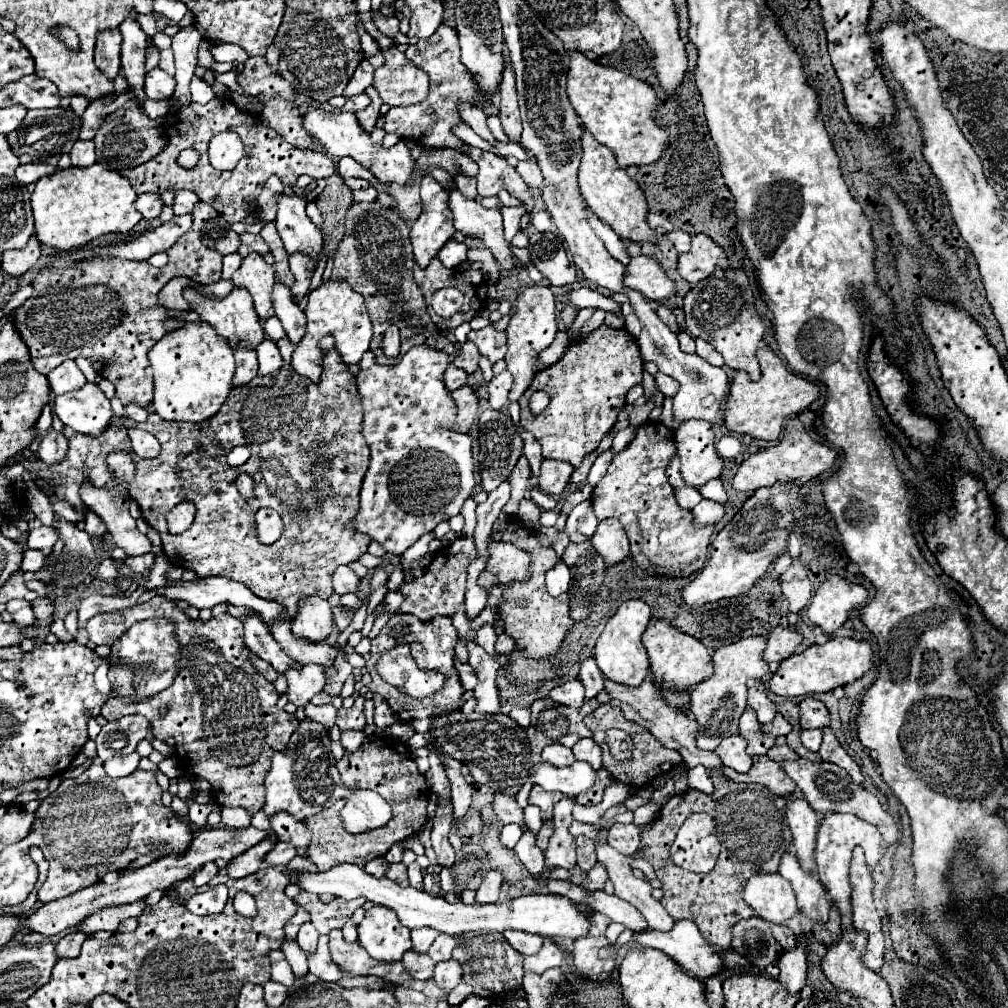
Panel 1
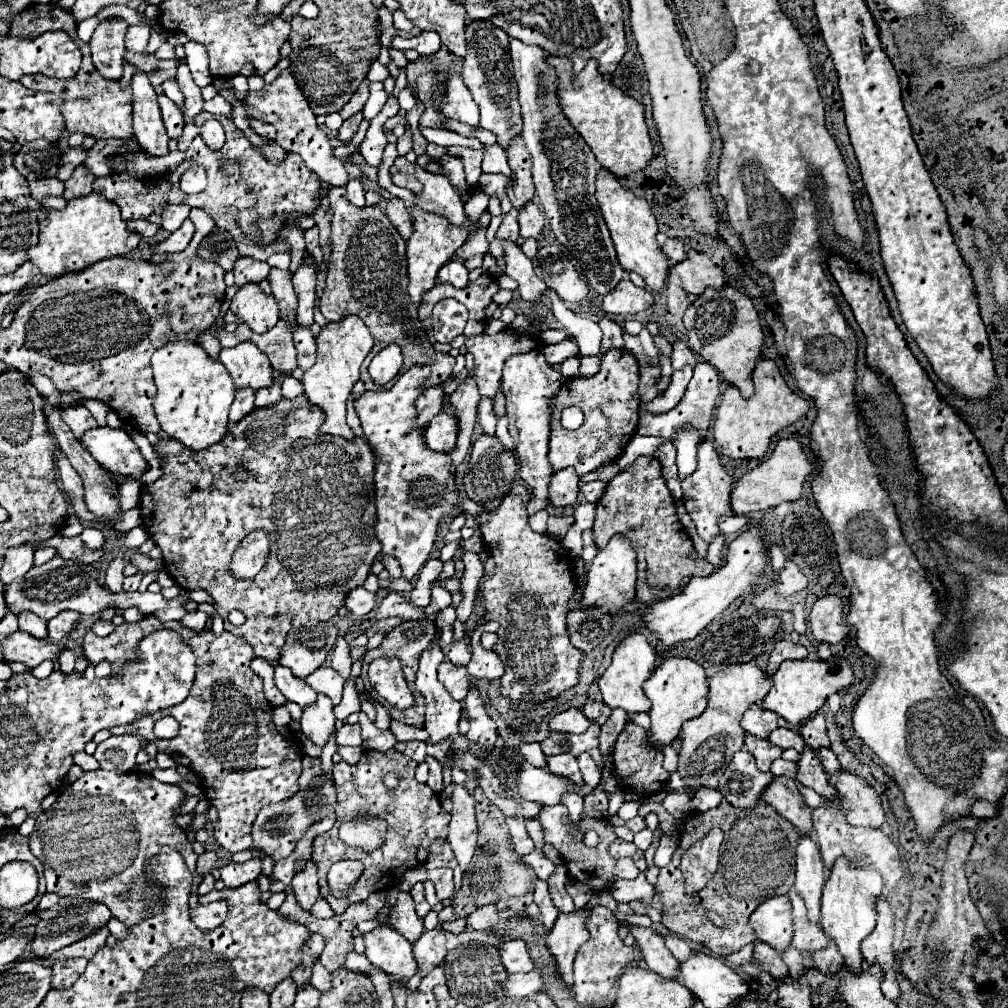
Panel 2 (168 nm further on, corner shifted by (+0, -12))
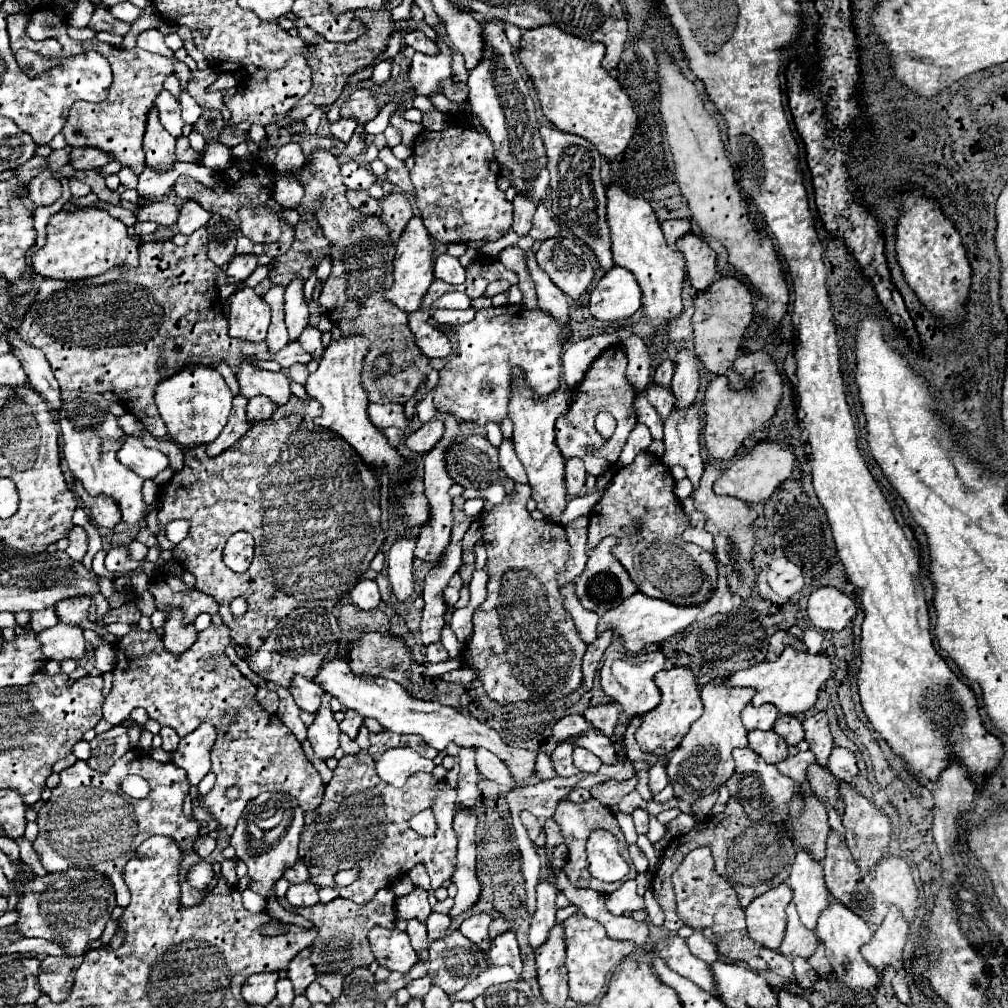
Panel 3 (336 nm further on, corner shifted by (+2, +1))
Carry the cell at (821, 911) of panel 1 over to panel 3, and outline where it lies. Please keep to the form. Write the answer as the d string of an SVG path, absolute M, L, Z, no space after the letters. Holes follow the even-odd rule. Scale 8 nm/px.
M791 903L787 907L787 933L785 933L785 939L783 939L781 947L779 947L779 953L787 955L789 959L795 959L795 957L809 959L813 955L813 951L817 949L817 945L819 945L817 935L813 931L809 931L799 921L795 905Z

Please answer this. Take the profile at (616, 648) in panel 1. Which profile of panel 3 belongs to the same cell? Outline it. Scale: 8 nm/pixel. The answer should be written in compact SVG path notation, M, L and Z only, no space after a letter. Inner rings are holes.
M655 651L655 653L639 653L639 655L621 655L621 653L611 653L599 675L601 675L601 687L603 691L613 699L617 701L629 715L643 715L643 713L649 713L651 709L655 709L661 701L661 693L655 685L655 675L665 667L665 657L663 653Z

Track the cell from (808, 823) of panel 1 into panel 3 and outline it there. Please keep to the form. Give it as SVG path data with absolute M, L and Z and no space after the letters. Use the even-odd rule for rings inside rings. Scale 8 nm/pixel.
M801 849L801 853L797 853L793 861L789 887L793 891L793 903L797 907L801 923L807 929L815 931L817 917L829 905L831 895L825 887L821 863L813 861L813 857L805 849Z

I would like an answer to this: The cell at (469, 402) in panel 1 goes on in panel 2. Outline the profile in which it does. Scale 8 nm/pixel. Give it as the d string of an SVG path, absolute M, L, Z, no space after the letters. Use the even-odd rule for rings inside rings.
M441 412L427 424L425 440L427 446L437 452L451 452L451 448L455 448L457 434L459 434L459 424L455 424L455 416Z

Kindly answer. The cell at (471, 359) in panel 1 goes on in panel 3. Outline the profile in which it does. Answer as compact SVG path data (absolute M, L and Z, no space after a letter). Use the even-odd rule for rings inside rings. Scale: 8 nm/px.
M447 415L445 419L445 435L443 439L437 443L437 447L433 451L429 451L425 455L425 495L429 499L431 505L431 519L425 527L421 527L419 531L419 539L417 539L417 547L415 547L415 557L423 559L427 563L441 563L445 549L451 541L451 527L453 527L453 515L451 515L451 497L449 497L449 487L453 485L453 479L449 479L449 473L445 469L445 449L449 447L451 441L455 441L459 437L459 425L457 419L453 415Z

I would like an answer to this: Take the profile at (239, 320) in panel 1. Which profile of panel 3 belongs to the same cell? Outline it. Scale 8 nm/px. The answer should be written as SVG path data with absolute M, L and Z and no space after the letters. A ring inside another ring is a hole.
M255 359L243 361L237 373L237 381L241 387L241 395L247 399L265 395L269 397L275 405L285 405L291 399L291 389L289 383L291 379L285 373L273 373L273 371L261 371L253 365Z

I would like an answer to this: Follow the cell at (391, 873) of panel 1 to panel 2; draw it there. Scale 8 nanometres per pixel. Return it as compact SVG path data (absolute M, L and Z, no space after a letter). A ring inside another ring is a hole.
M399 892L397 902L389 914L389 924L397 928L409 942L415 942L425 932L423 922L419 920L415 912L415 902L409 892Z

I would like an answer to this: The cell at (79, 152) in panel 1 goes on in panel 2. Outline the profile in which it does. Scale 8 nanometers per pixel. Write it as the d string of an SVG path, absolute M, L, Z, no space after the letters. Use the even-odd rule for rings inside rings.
M83 164L77 166L73 176L65 182L63 198L71 200L71 198L77 198L77 196L89 194L93 190L93 182L95 182L95 176L91 176L91 172L87 172L87 168L83 168Z

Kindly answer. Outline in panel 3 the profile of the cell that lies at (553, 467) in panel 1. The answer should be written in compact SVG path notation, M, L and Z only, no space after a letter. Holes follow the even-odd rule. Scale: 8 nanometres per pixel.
M573 457L567 461L567 467L565 467L565 485L567 485L567 495L569 497L577 497L585 485L585 477L587 477L587 471L585 471L585 465L581 463L581 459Z

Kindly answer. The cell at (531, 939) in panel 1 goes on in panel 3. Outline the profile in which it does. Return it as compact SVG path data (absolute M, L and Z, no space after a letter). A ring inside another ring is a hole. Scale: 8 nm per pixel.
M507 931L491 941L489 961L491 965L509 965L515 969L515 973L521 973L523 963L521 963L521 955L513 931Z

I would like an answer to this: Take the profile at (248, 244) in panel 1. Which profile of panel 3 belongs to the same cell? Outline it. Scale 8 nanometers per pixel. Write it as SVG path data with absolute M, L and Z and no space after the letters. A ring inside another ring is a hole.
M235 255L227 267L227 283L241 283L245 281L253 269L257 267L257 257L255 255Z

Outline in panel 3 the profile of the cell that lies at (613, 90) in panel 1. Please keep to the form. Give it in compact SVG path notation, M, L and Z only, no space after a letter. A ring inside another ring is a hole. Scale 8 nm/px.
M537 27L523 31L517 53L533 81L545 117L557 129L587 139L609 161L627 149L637 125L637 115L627 93L601 67L605 57L603 43L587 43L557 27Z

